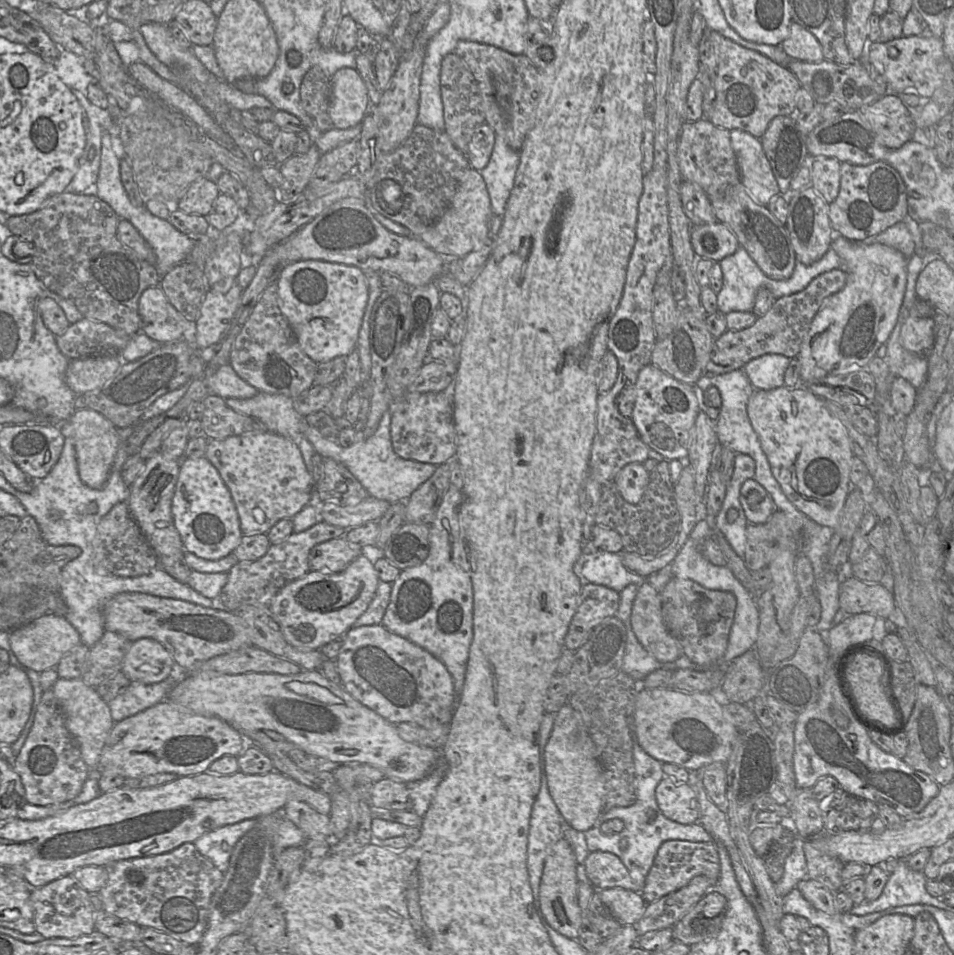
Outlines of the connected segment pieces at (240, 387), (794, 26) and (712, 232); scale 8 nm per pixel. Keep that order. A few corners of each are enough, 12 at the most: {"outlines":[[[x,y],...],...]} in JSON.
{"outlines":[[[231,365],[207,376],[210,394],[247,399],[259,391]],[[794,21],[780,46],[792,60],[820,62],[819,41]],[[719,221],[692,225],[695,254],[719,262],[740,244]]]}

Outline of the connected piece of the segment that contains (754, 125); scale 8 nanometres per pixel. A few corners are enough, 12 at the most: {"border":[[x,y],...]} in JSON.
{"border":[[704,30],[717,56],[715,126],[760,139],[794,115],[786,66]]}

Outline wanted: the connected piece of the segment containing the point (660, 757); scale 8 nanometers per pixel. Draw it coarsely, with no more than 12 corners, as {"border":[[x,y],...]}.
{"border":[[640,688],[641,748],[689,771],[738,739],[711,693]]}

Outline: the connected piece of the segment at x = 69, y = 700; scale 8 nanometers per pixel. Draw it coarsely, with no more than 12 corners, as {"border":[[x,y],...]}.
{"border":[[81,679],[52,690],[83,761],[96,771],[115,725],[108,704]]}

